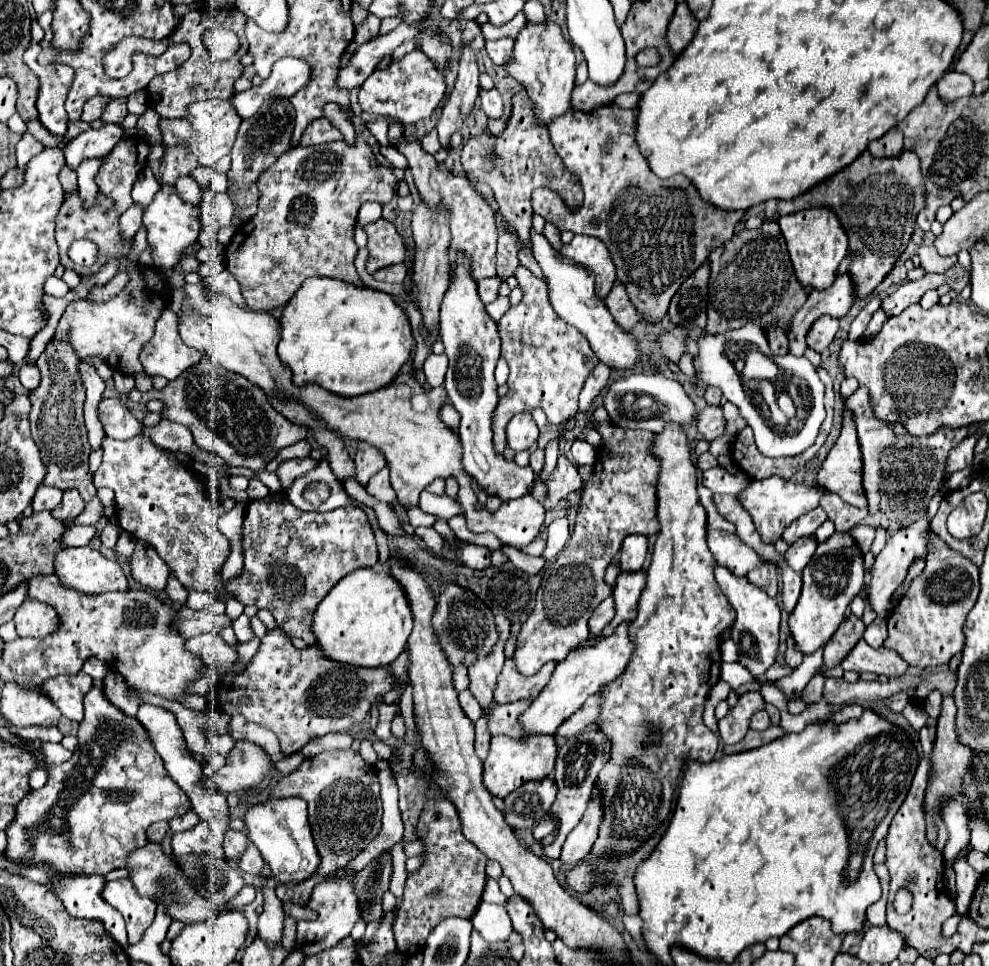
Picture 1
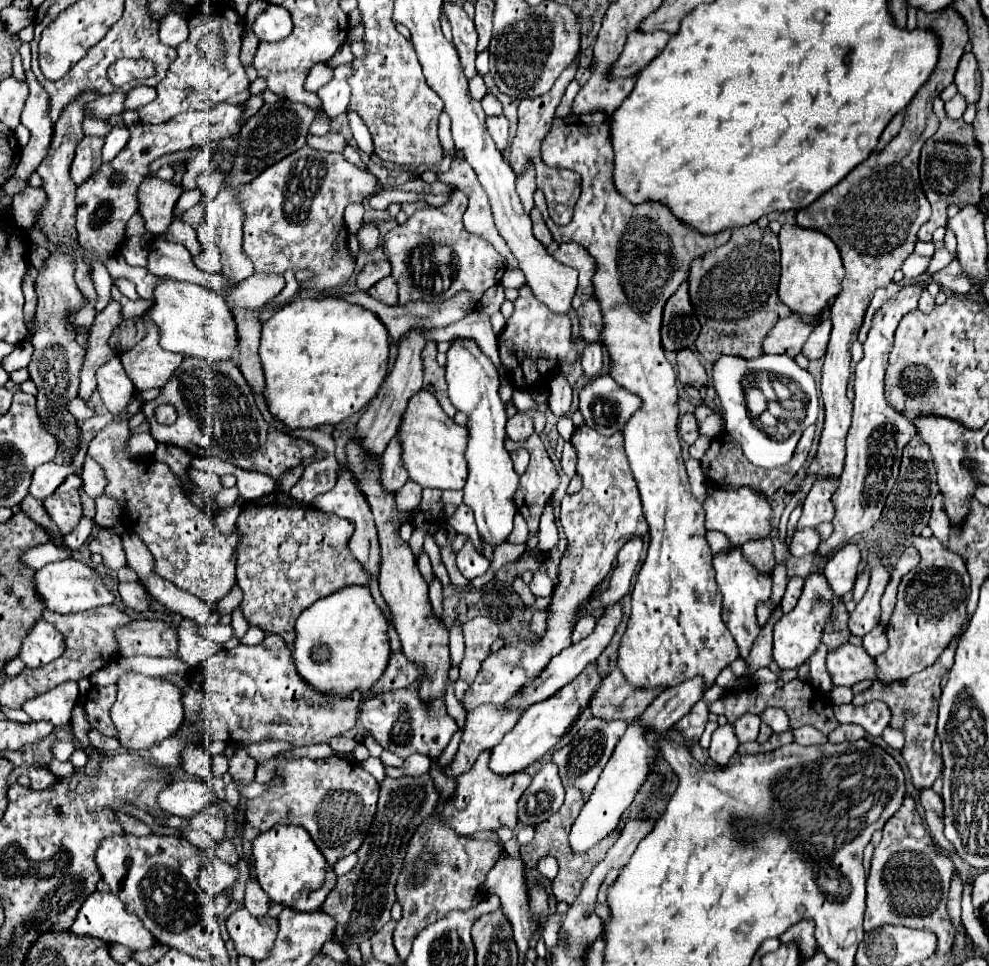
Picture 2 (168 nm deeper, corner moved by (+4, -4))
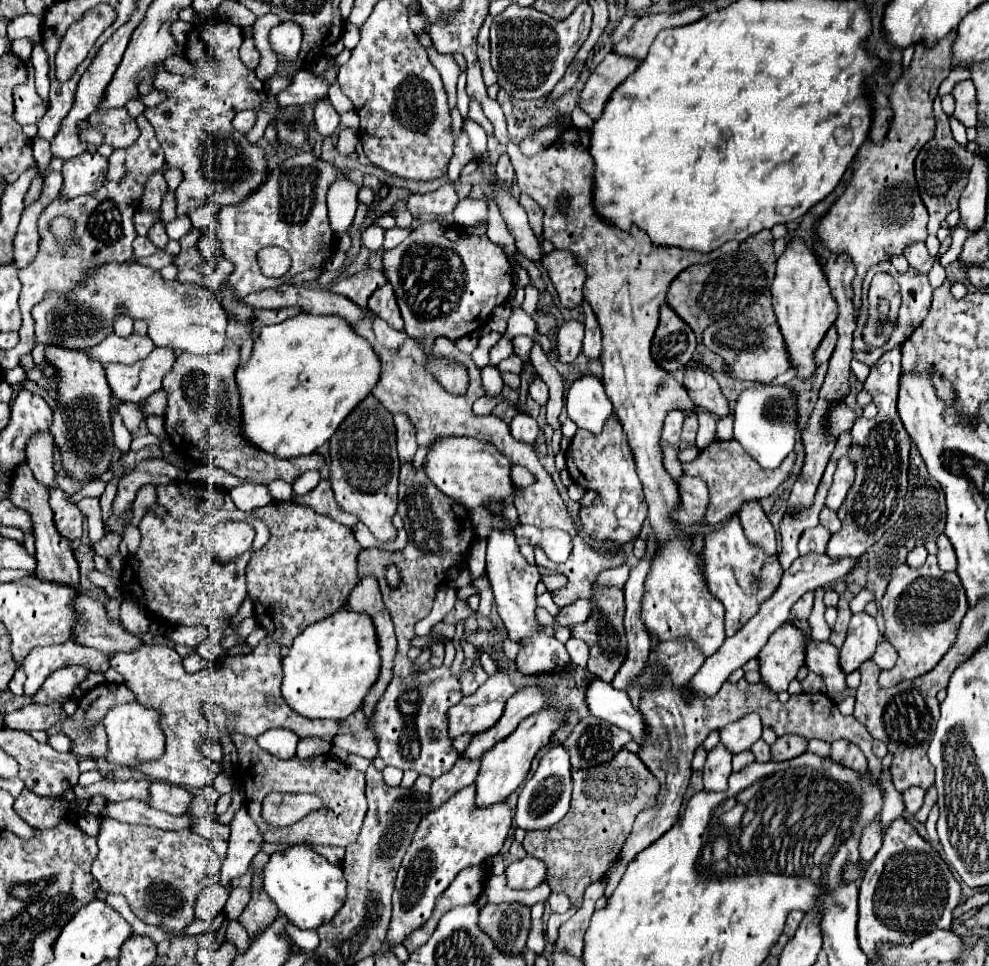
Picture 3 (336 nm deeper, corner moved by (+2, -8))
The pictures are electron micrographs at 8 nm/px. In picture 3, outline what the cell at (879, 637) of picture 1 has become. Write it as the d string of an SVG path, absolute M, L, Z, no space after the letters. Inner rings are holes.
M880 641L872 659L880 665L880 669L890 669L896 663L896 649L892 649L890 641Z

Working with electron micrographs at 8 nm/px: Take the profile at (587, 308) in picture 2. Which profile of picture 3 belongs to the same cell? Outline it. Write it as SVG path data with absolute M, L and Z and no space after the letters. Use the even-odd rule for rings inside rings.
M578 319L564 321L556 339L558 357L566 363L572 363L582 349L582 339L584 339L584 323Z

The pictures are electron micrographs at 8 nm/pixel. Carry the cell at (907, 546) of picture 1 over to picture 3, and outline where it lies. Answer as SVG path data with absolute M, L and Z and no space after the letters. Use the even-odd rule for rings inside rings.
M866 611L852 615L848 625L848 635L844 645L840 647L840 665L846 673L858 669L864 661L874 655L876 643L880 639L880 631L876 619Z

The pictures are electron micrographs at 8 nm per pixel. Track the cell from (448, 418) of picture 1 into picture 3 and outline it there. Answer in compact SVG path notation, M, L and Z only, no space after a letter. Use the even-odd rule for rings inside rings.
M502 394L495 398L483 396L474 402L472 410L476 415L489 415L493 409L503 401L504 397Z

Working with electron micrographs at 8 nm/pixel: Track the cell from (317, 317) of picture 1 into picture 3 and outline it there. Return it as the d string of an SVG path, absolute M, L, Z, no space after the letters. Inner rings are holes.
M298 313L282 323L262 327L260 335L254 339L250 361L244 367L238 367L236 377L242 393L244 435L268 453L276 453L278 457L298 457L322 447L356 405L372 393L380 381L380 357L346 319L338 315Z

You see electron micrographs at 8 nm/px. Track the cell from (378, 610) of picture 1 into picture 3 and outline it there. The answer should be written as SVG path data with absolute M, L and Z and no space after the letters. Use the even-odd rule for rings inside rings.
M342 609L308 625L294 639L282 667L284 699L296 713L312 719L342 719L352 715L378 681L382 667L372 617Z

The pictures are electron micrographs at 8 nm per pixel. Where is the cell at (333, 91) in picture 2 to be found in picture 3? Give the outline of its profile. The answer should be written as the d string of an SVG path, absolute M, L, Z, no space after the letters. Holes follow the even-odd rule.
M328 97L316 101L314 117L316 117L316 119L314 119L314 125L316 125L318 133L322 133L324 137L332 135L332 133L338 129L338 125L340 125L340 115L338 115L338 111L334 109L334 105L330 103Z

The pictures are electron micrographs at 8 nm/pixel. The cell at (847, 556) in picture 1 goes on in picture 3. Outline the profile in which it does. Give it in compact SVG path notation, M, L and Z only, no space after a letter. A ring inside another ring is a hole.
M792 621L782 623L758 655L762 681L776 693L786 691L806 659L806 635Z

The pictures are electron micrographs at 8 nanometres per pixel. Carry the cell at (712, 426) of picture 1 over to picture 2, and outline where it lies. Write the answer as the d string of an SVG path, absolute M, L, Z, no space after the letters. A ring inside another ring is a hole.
M684 413L678 421L678 435L682 441L686 441L688 445L692 445L698 439L698 425L692 413Z

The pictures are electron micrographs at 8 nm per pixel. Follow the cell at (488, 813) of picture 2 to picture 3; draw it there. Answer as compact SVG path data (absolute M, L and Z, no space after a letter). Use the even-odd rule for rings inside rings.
M472 783L428 813L424 821L420 821L416 837L412 839L396 877L396 889L392 897L394 911L386 935L388 943L402 943L412 929L418 929L432 915L436 897L450 885L460 869L484 863L488 857L500 853L512 827L512 807L506 801L478 807L474 797L476 785Z

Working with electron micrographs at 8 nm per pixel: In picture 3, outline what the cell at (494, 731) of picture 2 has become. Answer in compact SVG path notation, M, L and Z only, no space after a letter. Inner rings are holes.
M462 755L448 773L444 773L432 781L432 807L436 809L440 803L448 801L448 797L452 797L452 793L474 783L478 771L480 771L480 757L468 759Z

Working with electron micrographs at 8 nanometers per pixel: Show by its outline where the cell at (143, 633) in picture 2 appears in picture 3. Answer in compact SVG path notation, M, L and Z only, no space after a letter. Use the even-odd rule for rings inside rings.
M86 595L80 597L76 605L80 605L80 621L74 629L76 643L94 647L108 659L114 653L132 653L142 645L136 635L132 637L132 633L124 631L120 621L108 619L108 613L100 601Z

